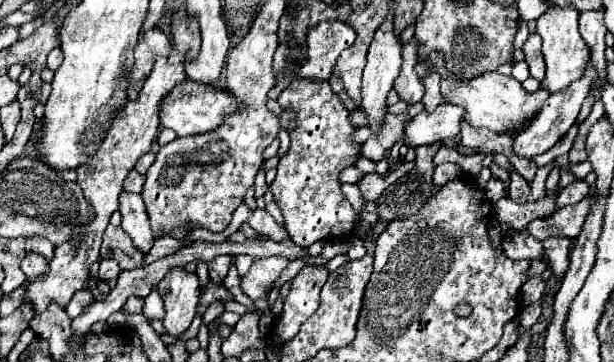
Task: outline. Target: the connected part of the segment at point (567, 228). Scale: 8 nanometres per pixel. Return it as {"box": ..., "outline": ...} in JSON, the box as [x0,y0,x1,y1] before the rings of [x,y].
{"box":[527,196,591,242],"outline":[[[589,196],[577,204],[563,206],[559,210],[555,210],[553,216],[549,216],[549,218],[539,218],[539,220],[529,222],[527,234],[535,236],[539,242],[543,242],[545,238],[553,238],[553,236],[575,238],[581,232],[589,206],[591,206]]]}

